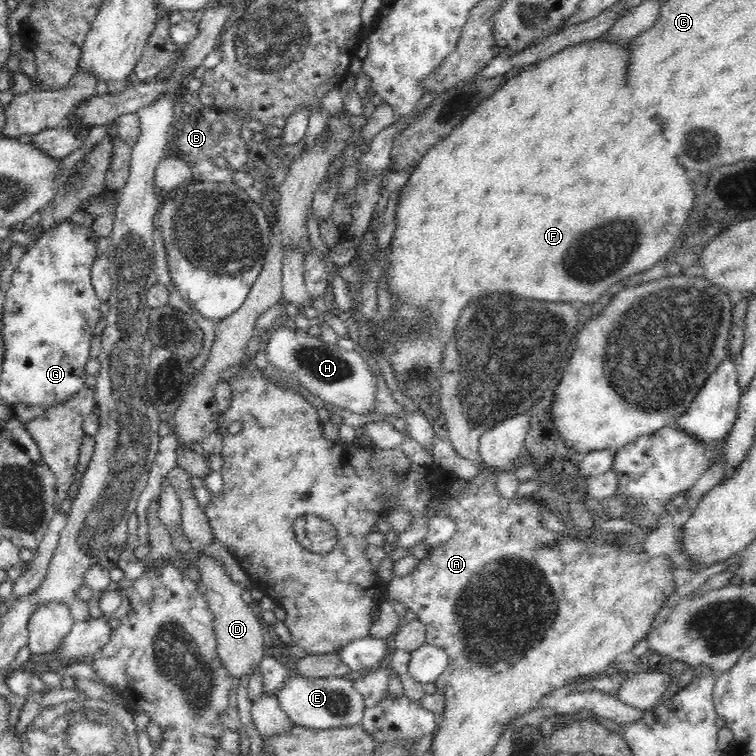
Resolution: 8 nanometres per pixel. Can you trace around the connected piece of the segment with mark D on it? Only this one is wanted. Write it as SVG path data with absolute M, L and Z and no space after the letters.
M202 554L195 563L201 576L201 589L209 604L209 610L214 615L213 625L217 638L217 653L226 667L228 674L234 678L251 676L262 657L268 652L262 637L262 619L250 609L248 603L242 599L242 586L234 582L218 560L212 556Z

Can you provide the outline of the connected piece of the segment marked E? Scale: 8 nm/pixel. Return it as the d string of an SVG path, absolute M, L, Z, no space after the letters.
M293 673L277 692L280 708L294 725L326 730L361 724L365 708L364 695L356 690L351 680L344 677L304 678Z

